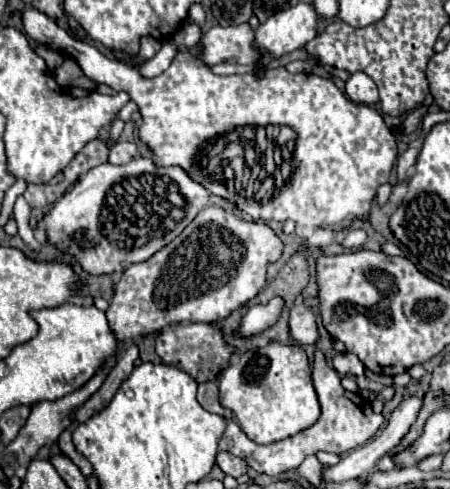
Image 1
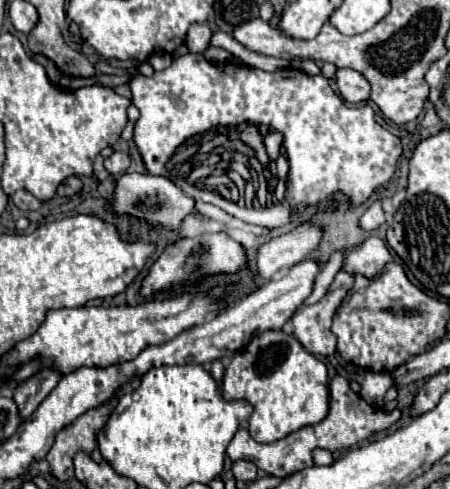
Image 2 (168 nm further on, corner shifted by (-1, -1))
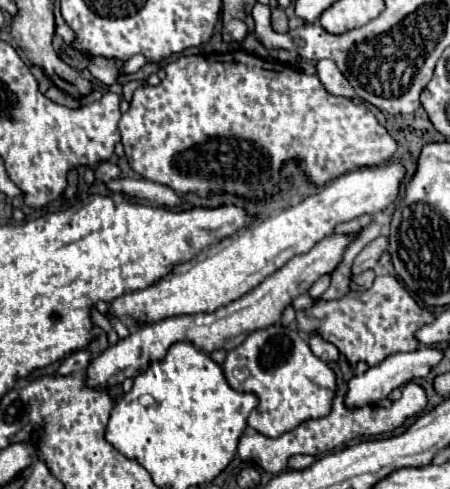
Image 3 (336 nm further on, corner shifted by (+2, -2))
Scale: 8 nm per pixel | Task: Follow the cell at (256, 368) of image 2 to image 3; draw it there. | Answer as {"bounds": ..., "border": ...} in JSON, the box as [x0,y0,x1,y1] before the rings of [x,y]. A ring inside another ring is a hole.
{"bounds":[224,325,336,437],"border":[[[270,325],[252,331],[244,343],[232,349],[224,361],[224,373],[236,391],[252,391],[260,403],[250,413],[248,425],[266,437],[278,437],[306,419],[326,417],[336,395],[336,373],[318,359],[298,331]]]}

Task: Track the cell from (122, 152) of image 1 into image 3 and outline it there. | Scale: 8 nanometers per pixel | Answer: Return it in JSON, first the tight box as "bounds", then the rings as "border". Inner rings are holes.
{"bounds":[96,161,120,183],"border":[[[104,161],[104,163],[100,163],[100,165],[96,167],[96,179],[98,179],[98,181],[108,183],[108,181],[112,181],[112,179],[116,179],[116,177],[120,177],[120,169],[118,169],[116,163]]]}

